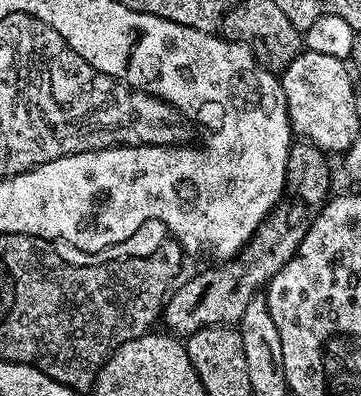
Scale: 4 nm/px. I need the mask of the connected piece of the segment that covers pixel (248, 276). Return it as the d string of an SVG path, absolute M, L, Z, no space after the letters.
M298 139L296 142L289 145L289 157L287 158L287 170L285 171L285 194L282 196L281 201L276 204L275 207L269 212L269 215L265 217L265 221L255 230L255 234L246 242L245 247L233 257L232 260L227 260L218 263L217 268L209 268L206 272L201 272L198 276L190 278L186 284L178 283L176 287L168 293L167 299L164 303L163 309L163 324L165 324L170 333L178 338L187 338L195 330L200 328L206 328L207 326L223 326L224 324L230 326L240 325L243 314L247 311L247 306L251 306L251 298L255 298L258 294L268 285L271 278L275 278L275 274L279 274L279 270L283 270L283 266L287 266L287 262L291 262L291 258L295 254L295 250L299 250L299 242L303 242L303 238L307 238L307 230L311 230L311 222L315 222L315 218L319 218L319 214L323 210L323 206L331 198L331 191L329 192L329 160L330 157L326 153L322 152L320 148L310 144L307 140Z

